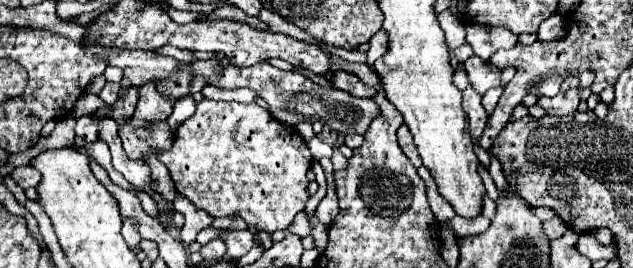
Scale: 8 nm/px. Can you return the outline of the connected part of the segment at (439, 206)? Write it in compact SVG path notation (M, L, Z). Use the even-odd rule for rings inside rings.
M422 165L417 169L417 173L425 182L428 203L430 203L430 207L432 207L432 213L436 215L436 219L438 219L438 221L452 219L452 217L454 217L454 209L452 209L452 205L440 195L438 185L436 185L429 170Z

